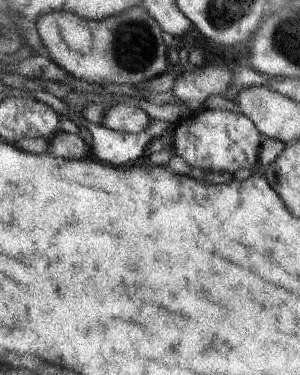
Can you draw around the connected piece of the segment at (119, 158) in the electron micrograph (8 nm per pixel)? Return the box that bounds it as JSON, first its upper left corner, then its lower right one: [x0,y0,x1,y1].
[89,119,163,166]

